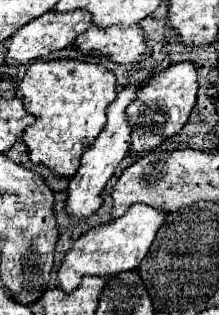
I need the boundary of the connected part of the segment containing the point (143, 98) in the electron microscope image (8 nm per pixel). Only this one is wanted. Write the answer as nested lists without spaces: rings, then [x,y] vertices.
[[[180,62],[170,64],[160,74],[154,74],[136,94],[136,100],[128,104],[128,124],[132,126],[130,134],[130,152],[150,152],[158,148],[164,140],[172,138],[182,130],[182,126],[188,122],[188,116],[196,104],[196,68],[192,62]]]

